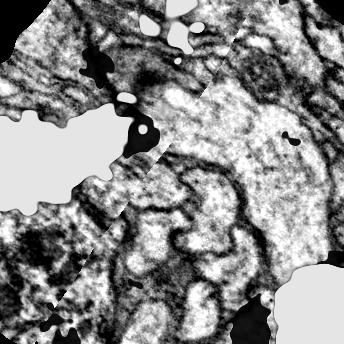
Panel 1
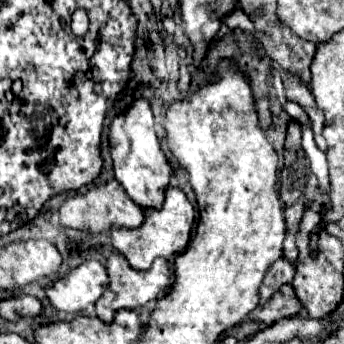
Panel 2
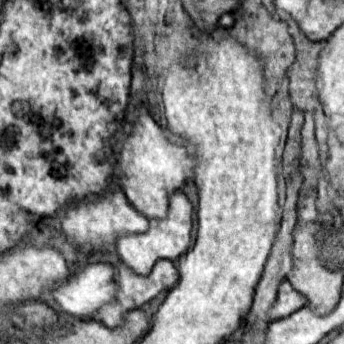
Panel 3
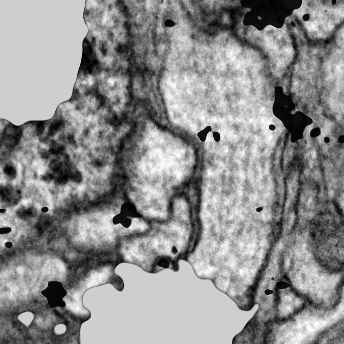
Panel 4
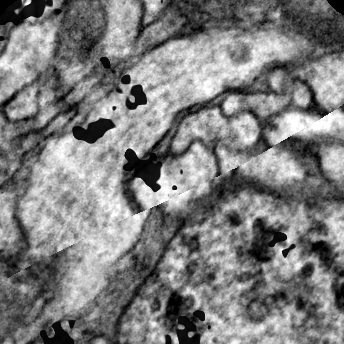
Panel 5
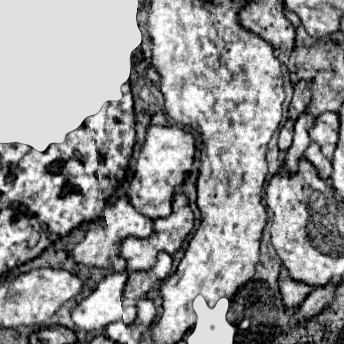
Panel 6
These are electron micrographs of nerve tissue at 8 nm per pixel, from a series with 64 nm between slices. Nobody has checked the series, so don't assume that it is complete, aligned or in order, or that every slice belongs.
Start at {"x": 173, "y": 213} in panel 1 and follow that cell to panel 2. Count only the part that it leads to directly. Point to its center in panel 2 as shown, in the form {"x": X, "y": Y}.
{"x": 102, "y": 208}

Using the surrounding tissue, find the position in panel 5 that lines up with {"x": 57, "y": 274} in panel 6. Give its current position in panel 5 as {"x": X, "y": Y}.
{"x": 330, "y": 169}

